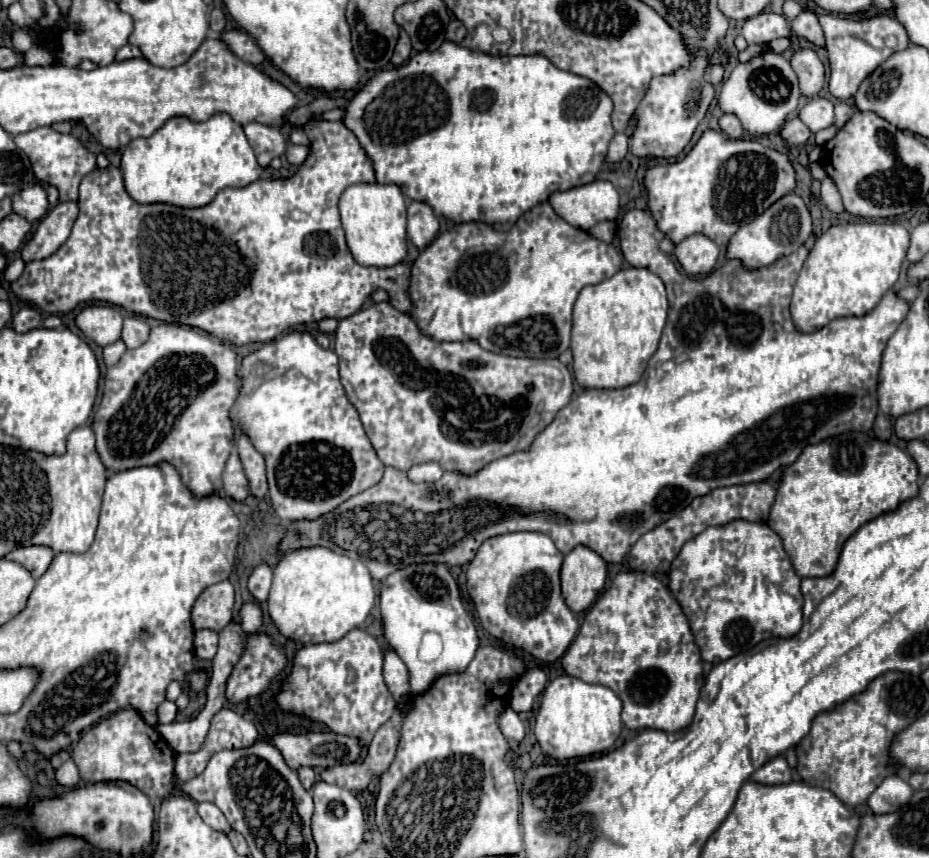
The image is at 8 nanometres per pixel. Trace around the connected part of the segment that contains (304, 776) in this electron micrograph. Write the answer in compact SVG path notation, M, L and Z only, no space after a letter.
M300 768L298 776L300 776L300 782L306 790L310 790L316 784L316 772L312 768Z

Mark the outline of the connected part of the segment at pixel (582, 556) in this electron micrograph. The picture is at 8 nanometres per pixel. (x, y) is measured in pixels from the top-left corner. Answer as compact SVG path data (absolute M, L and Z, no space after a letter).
M576 546L564 556L562 596L574 614L586 612L606 584L606 562L590 548Z

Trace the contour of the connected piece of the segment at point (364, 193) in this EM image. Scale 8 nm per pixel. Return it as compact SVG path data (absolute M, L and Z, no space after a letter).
M356 184L348 187L340 198L342 226L348 248L363 267L390 267L404 262L408 254L406 238L406 200L394 184Z

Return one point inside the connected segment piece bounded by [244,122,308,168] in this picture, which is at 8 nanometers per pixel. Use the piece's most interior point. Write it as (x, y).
(267, 141)

